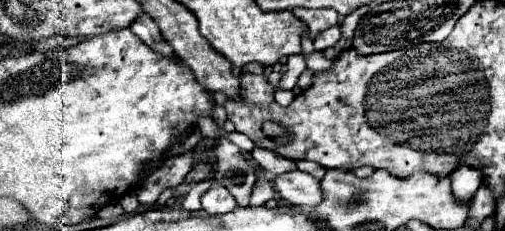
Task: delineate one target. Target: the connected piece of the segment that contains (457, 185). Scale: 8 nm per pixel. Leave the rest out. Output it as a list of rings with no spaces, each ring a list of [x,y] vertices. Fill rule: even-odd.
[[[459,166],[457,170],[453,170],[449,178],[451,178],[451,192],[459,204],[467,204],[469,200],[473,200],[477,188],[481,186],[481,172],[469,166]]]

